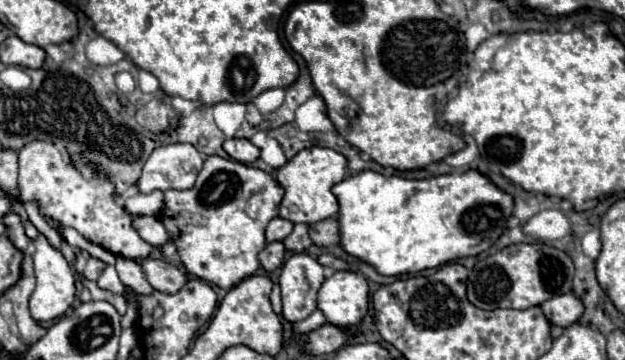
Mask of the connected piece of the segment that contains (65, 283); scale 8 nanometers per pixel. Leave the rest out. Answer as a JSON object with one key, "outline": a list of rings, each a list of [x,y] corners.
{"outline":[[[44,235],[32,241],[36,245],[34,253],[34,275],[36,275],[36,289],[30,295],[30,315],[40,323],[52,323],[54,319],[60,319],[74,303],[76,299],[76,287],[74,287],[74,273],[64,259],[60,251],[56,251]]]}

